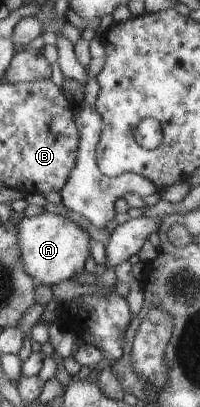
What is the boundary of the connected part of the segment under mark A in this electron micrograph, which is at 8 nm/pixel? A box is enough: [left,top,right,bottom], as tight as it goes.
[17,211,89,286]

